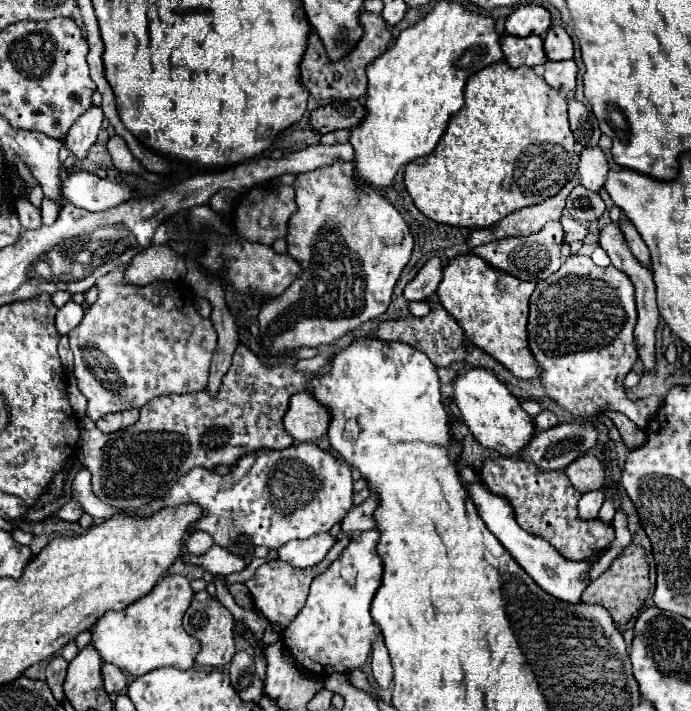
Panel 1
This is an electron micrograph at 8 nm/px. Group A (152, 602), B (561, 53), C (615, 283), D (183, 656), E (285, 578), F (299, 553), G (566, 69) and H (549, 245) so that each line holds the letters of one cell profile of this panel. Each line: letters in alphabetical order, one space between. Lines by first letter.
A D
B
C
E
F
G
H

